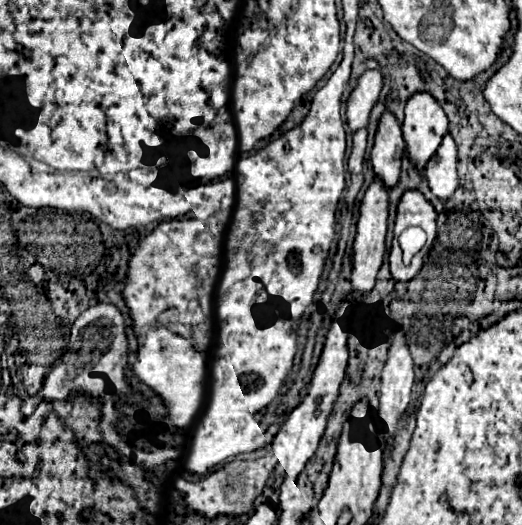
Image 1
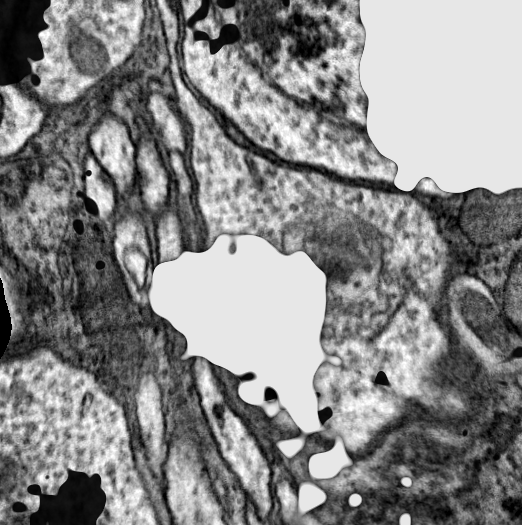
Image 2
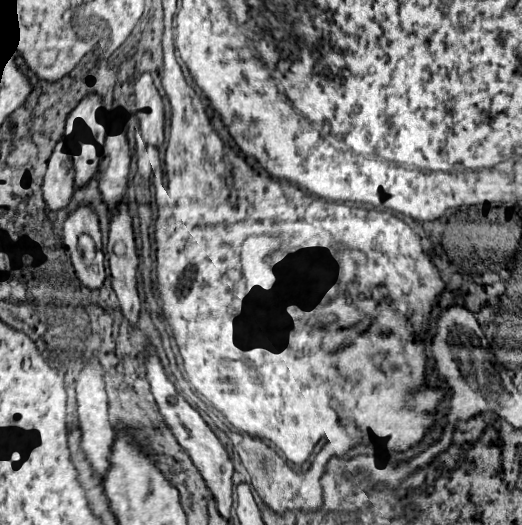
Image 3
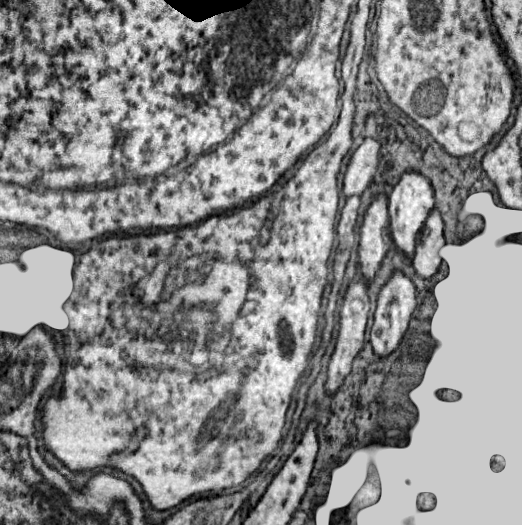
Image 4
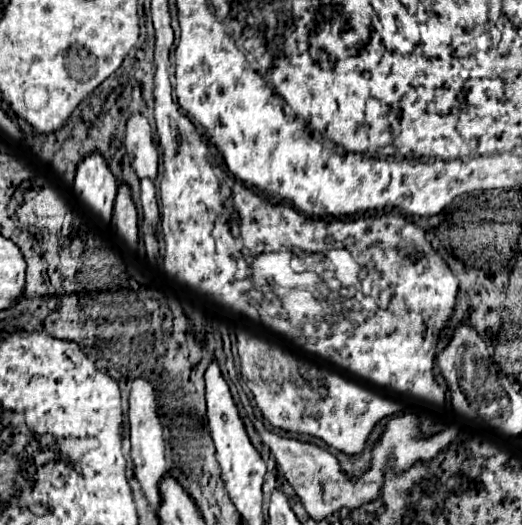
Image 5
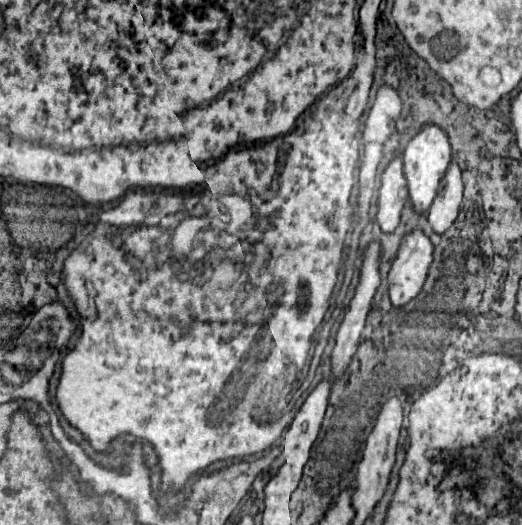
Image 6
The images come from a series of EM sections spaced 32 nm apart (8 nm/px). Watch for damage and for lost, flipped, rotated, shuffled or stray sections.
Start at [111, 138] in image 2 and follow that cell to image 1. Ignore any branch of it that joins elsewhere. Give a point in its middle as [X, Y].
[425, 127]

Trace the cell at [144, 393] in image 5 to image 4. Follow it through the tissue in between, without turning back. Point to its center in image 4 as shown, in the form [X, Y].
[365, 501]

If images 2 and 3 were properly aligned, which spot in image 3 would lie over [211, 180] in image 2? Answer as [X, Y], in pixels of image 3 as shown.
[184, 178]

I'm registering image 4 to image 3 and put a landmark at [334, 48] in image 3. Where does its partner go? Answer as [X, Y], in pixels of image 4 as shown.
[193, 71]

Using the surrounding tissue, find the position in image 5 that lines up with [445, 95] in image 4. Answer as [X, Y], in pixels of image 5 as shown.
[62, 55]

